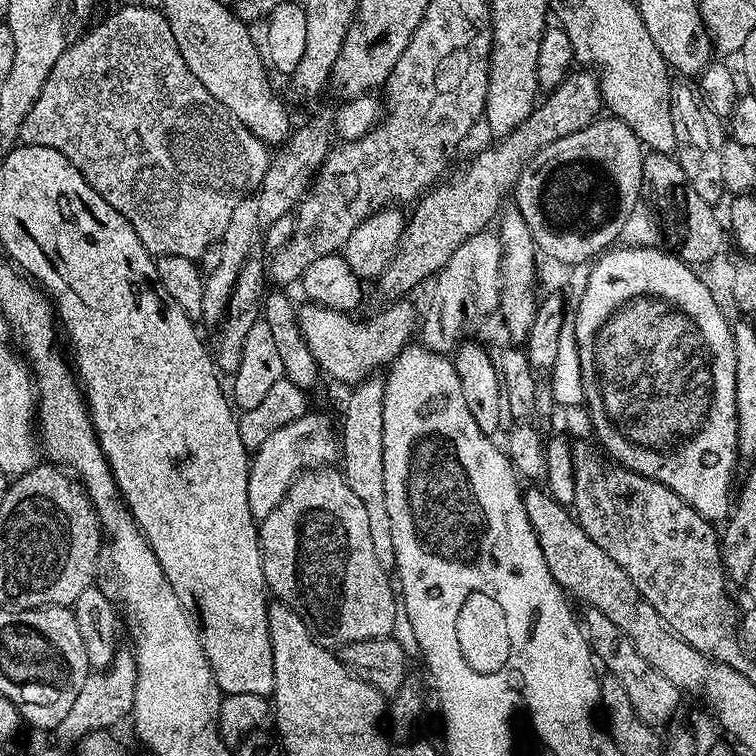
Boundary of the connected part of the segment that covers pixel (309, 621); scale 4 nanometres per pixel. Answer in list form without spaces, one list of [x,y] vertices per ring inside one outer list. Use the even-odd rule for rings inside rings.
[[[325,466],[300,473],[282,502],[278,502],[274,510],[270,510],[266,519],[259,521],[258,527],[267,591],[275,599],[294,609],[321,641],[339,646],[382,638],[391,633],[394,614],[398,609],[398,596],[394,591],[393,581],[392,584],[388,581],[389,569],[378,562],[374,554],[366,506],[362,506],[362,498],[358,498],[358,494],[354,494],[354,490],[350,490],[350,486],[344,481],[343,471]]]

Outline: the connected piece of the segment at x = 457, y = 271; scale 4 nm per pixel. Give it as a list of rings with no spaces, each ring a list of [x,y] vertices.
[[[485,230],[466,238],[462,246],[454,250],[450,262],[446,262],[444,269],[434,277],[436,289],[432,292],[432,305],[428,313],[425,316],[423,313],[419,339],[433,352],[451,353],[465,339],[468,316],[475,312],[480,316],[488,316],[491,312],[493,315],[499,309],[501,266],[502,246],[495,231]]]

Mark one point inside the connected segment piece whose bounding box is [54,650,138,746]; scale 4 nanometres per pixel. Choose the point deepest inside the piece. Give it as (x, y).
(107, 696)

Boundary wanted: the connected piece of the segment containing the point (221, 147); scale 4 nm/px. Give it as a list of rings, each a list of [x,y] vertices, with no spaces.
[[[142,6],[117,8],[117,12],[113,16],[106,17],[93,32],[86,33],[81,40],[73,39],[62,54],[62,58],[54,62],[54,70],[50,70],[34,106],[30,106],[30,112],[26,114],[22,122],[19,139],[25,144],[58,150],[58,154],[66,157],[80,171],[82,178],[86,178],[86,182],[94,191],[102,194],[102,198],[106,198],[106,202],[110,202],[110,206],[114,206],[118,214],[122,214],[130,221],[142,246],[146,246],[146,250],[152,253],[153,257],[179,254],[181,258],[199,261],[201,254],[211,244],[217,243],[226,230],[230,222],[230,214],[234,214],[234,206],[238,206],[240,200],[259,189],[268,169],[270,148],[246,125],[240,124],[190,72],[190,67],[186,66],[182,54],[179,53],[178,44],[174,40],[174,35],[171,34],[164,13],[157,8]]]

